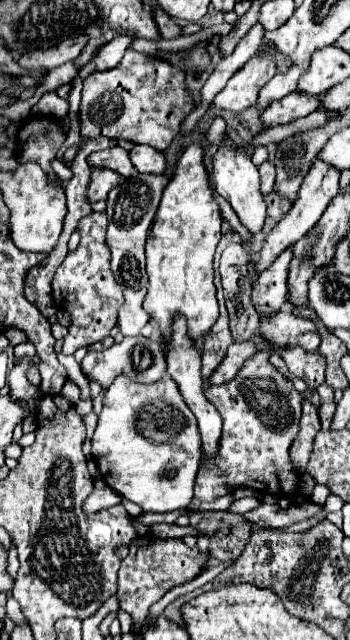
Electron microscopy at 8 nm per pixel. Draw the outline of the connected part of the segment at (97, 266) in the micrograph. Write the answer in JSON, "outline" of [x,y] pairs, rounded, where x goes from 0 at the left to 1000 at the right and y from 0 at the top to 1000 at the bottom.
{"outline":[[[254,333],[237,345],[226,345],[226,367],[231,380],[226,386],[186,402],[186,408],[169,414],[157,433],[151,433],[151,470],[163,480],[180,480],[203,489],[209,505],[197,511],[197,523],[180,536],[180,552],[209,555],[226,542],[289,533],[311,523],[317,511],[334,498],[334,483],[351,473],[346,448],[334,445],[323,423],[311,417],[317,392],[300,377],[306,361],[306,336],[300,333]]]}

